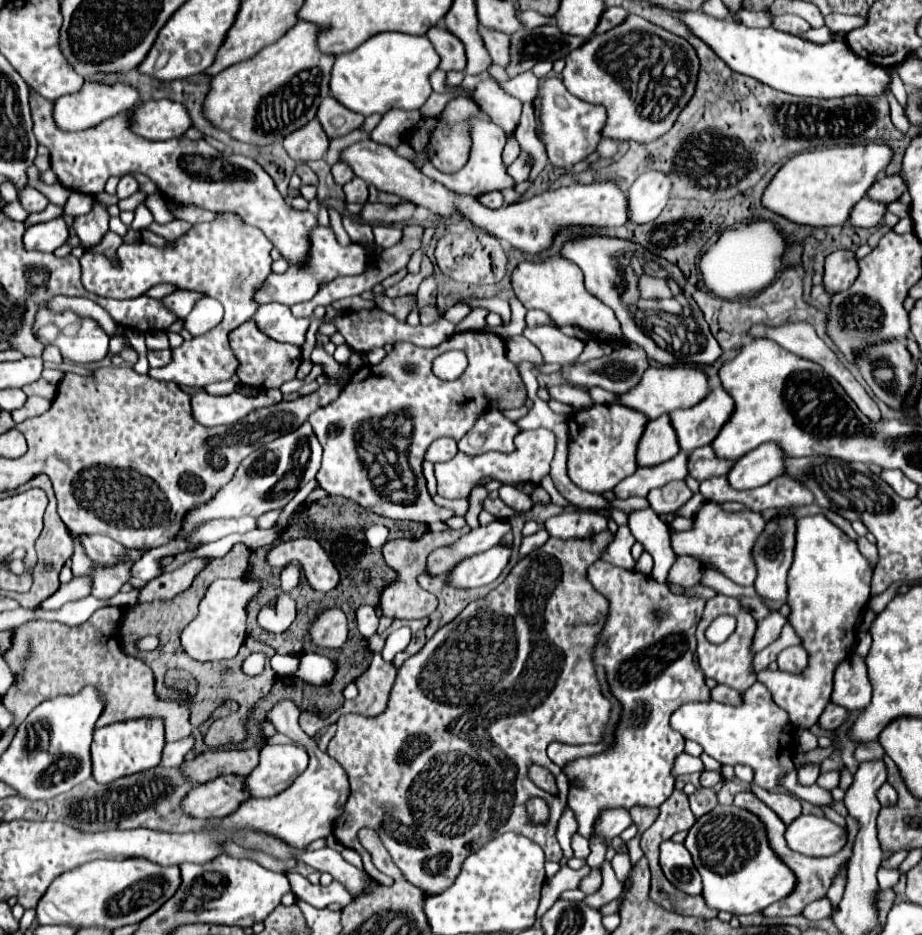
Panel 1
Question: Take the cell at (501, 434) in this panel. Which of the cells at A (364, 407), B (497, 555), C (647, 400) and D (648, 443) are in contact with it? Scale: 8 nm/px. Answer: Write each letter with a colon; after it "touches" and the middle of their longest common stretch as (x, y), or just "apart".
A: touches (475, 424)
B: apart
C: apart
D: apart

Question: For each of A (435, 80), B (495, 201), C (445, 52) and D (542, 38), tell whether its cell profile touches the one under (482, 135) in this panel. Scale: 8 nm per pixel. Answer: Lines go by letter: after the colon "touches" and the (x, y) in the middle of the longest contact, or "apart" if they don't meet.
A: apart
B: touches (489, 192)
C: apart
D: apart

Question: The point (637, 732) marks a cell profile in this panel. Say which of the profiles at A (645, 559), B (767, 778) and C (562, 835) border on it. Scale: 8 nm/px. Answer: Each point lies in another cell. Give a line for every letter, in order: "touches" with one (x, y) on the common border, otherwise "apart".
A: touches (641, 572)
B: touches (676, 710)
C: touches (575, 816)

